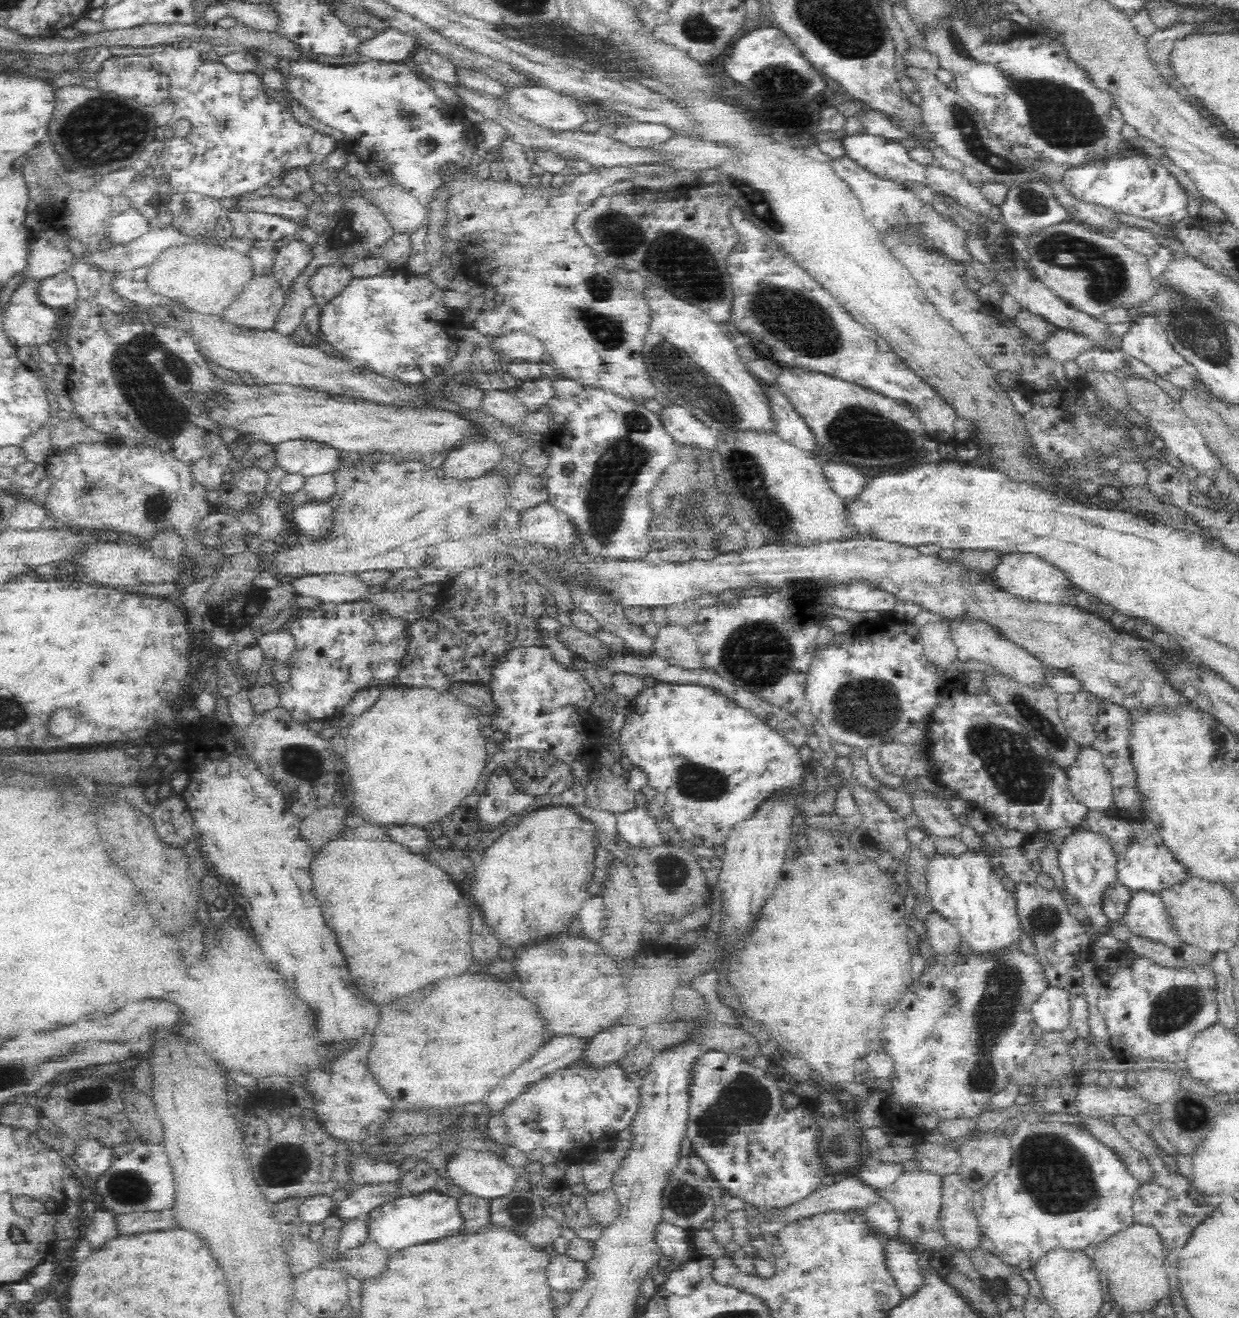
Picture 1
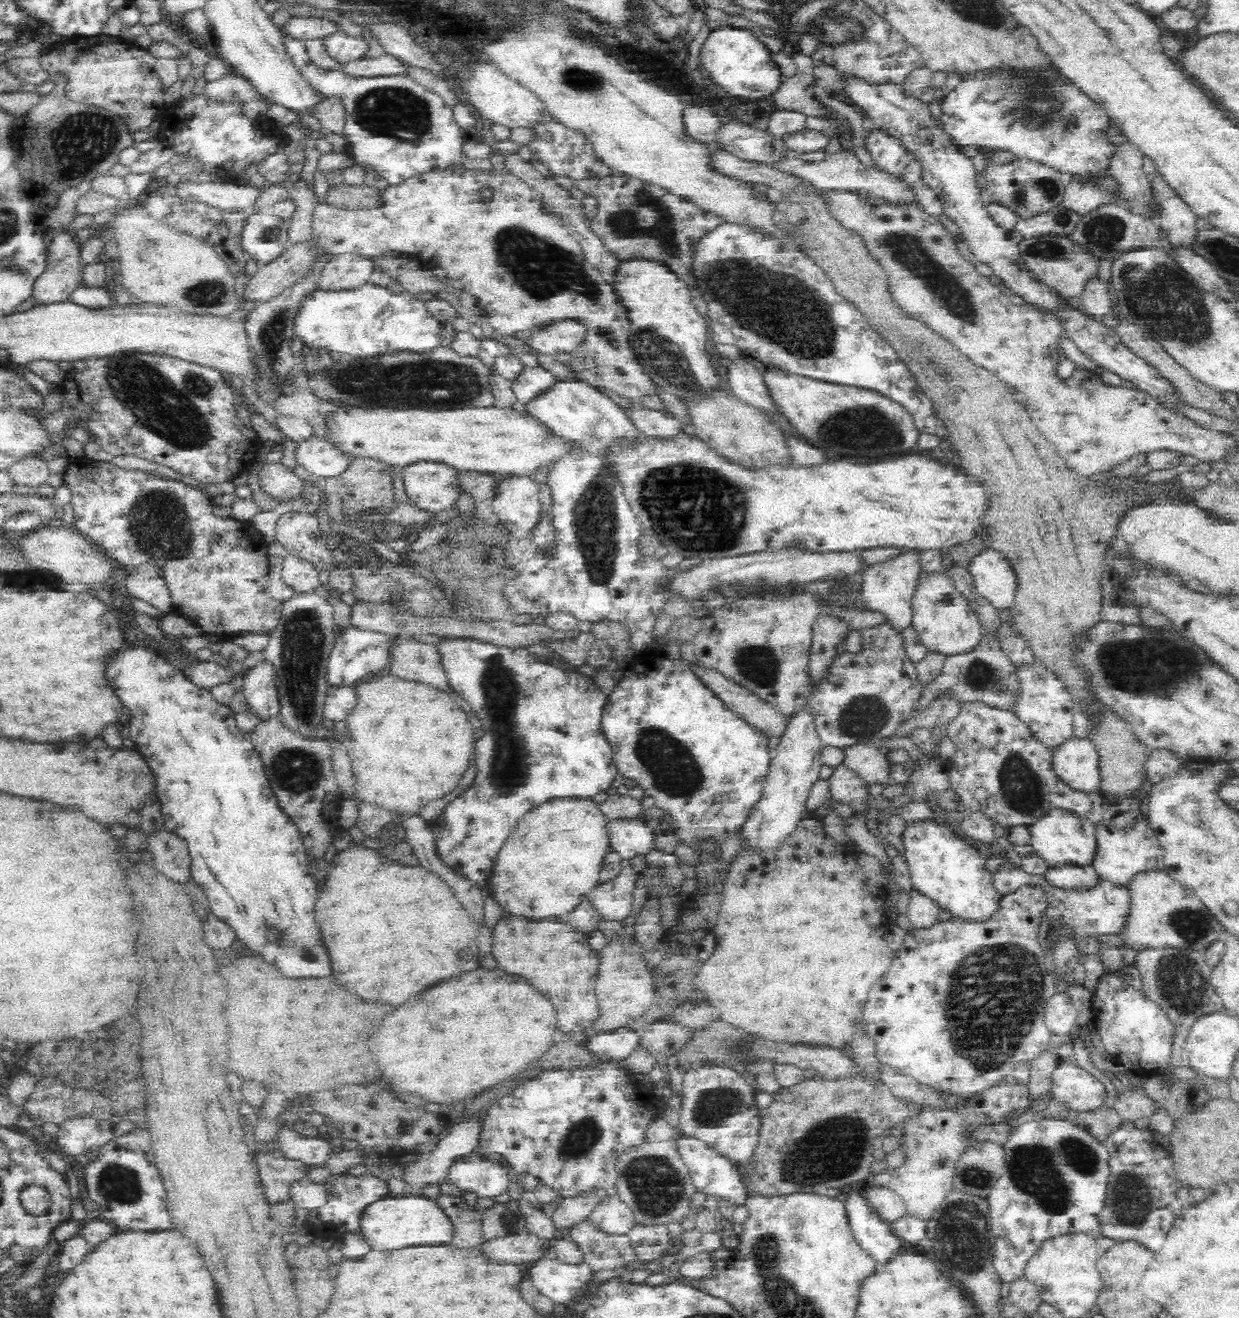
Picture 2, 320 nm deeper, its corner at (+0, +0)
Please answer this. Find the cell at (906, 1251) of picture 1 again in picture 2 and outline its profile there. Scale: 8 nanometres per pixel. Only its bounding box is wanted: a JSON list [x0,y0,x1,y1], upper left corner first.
[845,1187,904,1267]

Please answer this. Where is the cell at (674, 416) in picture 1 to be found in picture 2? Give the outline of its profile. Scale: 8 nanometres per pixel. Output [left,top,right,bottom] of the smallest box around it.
[626,405,683,440]

